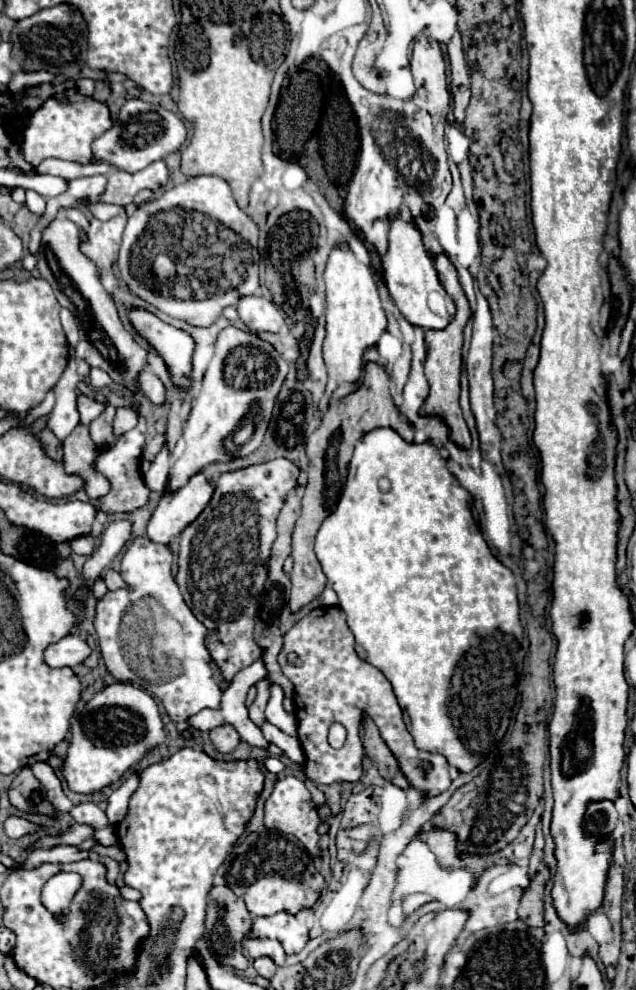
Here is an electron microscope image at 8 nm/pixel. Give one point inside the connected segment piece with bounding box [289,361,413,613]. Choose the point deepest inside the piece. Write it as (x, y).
(329, 449)

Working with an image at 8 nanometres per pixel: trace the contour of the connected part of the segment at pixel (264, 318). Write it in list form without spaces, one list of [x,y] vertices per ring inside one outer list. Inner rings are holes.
[[[243,297],[237,309],[239,309],[241,321],[253,333],[259,333],[259,331],[277,333],[285,325],[285,317],[281,309],[265,297]]]

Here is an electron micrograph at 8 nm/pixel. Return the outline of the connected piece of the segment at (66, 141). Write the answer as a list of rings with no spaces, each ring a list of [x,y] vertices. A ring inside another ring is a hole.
[[[71,87],[51,95],[49,99],[45,99],[45,103],[39,109],[31,111],[29,115],[15,115],[15,121],[11,121],[9,125],[9,133],[17,139],[25,161],[31,163],[33,167],[37,167],[47,157],[89,163],[97,161],[91,151],[93,139],[105,133],[107,129],[111,129],[111,125],[113,119],[107,103],[87,97],[79,93],[77,87]],[[63,99],[67,99],[67,103],[63,103]]]

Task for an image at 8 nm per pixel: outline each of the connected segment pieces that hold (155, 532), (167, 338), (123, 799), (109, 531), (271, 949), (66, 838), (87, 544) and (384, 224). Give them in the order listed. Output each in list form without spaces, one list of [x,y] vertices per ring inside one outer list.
[[[203,471],[193,475],[185,487],[161,499],[147,523],[147,537],[155,543],[167,545],[201,515],[211,501],[213,491],[215,487]]]
[[[129,307],[129,309],[125,309],[125,313],[127,313],[127,319],[129,319],[129,323],[133,325],[133,329],[135,329],[135,331],[159,353],[159,357],[163,359],[163,363],[165,363],[165,367],[167,367],[167,371],[169,371],[169,377],[171,377],[173,387],[177,387],[177,389],[181,389],[181,391],[187,391],[187,389],[191,387],[191,383],[193,383],[193,377],[191,377],[191,373],[193,373],[193,363],[191,363],[191,359],[193,359],[195,339],[191,337],[191,333],[187,333],[187,331],[183,331],[183,329],[177,329],[177,327],[173,327],[173,325],[161,321],[155,313],[151,313],[151,311],[143,309],[143,307]]]
[[[131,773],[111,795],[109,795],[109,805],[107,805],[107,817],[109,817],[109,823],[111,825],[117,825],[119,821],[123,821],[125,813],[127,813],[127,805],[129,805],[129,799],[133,795],[133,791],[137,789],[139,785],[139,777],[137,773]]]
[[[113,521],[107,525],[107,529],[101,535],[101,547],[89,557],[89,561],[83,567],[83,577],[87,585],[91,585],[103,573],[103,569],[109,567],[109,563],[115,559],[115,555],[129,539],[131,539],[129,521]]]
[[[249,939],[245,941],[247,953],[251,959],[259,959],[259,957],[269,957],[275,961],[275,965],[283,967],[285,965],[285,951],[279,945],[279,941],[271,941],[271,939]]]
[[[73,825],[61,837],[43,837],[35,847],[55,847],[55,845],[81,845],[81,841],[93,837],[95,829],[91,825]]]
[[[91,535],[76,537],[70,542],[72,552],[90,556],[91,552],[94,552],[95,539]]]
[[[377,219],[377,221],[373,221],[373,227],[367,233],[367,241],[377,247],[379,255],[383,255],[387,251],[387,231],[389,231],[389,221]]]

